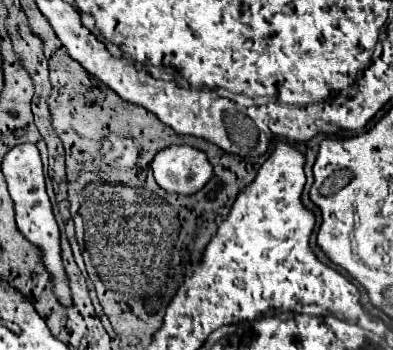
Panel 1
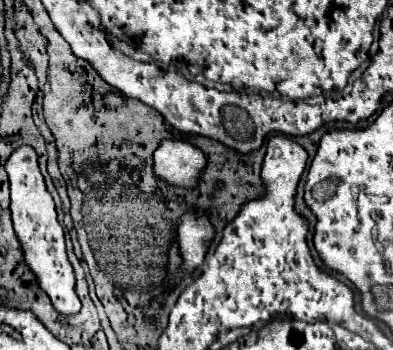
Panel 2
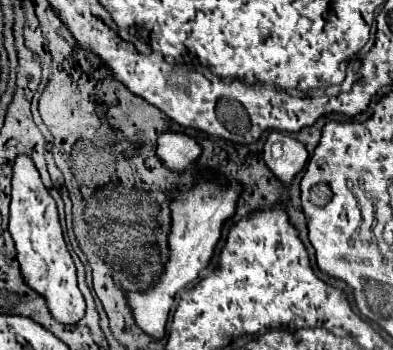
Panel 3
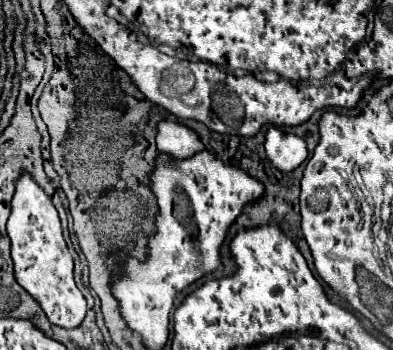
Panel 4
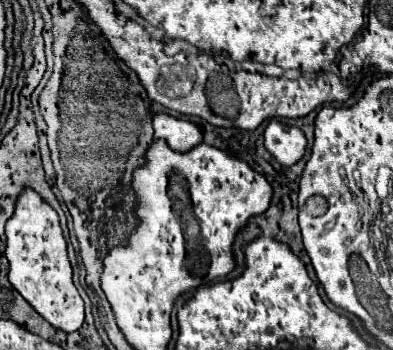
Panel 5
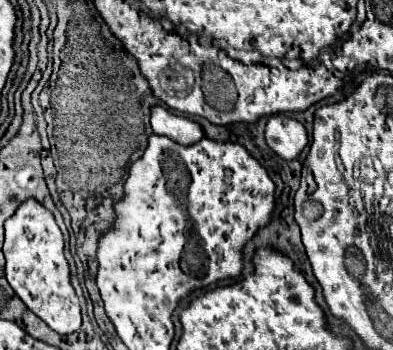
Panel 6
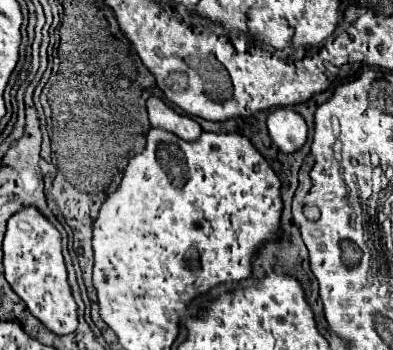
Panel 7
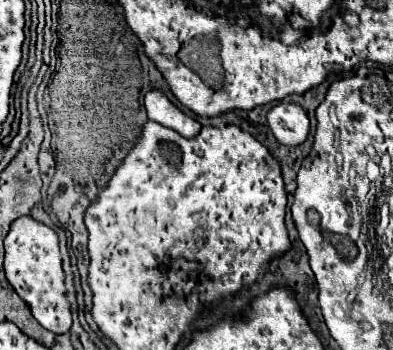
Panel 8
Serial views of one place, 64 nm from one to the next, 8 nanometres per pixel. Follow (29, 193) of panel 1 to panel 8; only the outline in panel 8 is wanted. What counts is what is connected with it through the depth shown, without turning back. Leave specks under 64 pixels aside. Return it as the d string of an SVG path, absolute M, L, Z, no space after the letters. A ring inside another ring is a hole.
M22 216L12 224L12 230L4 240L4 248L6 248L4 258L6 278L14 286L14 290L28 302L34 318L50 332L56 334L68 332L72 326L72 314L66 300L64 272L56 232L30 216Z

